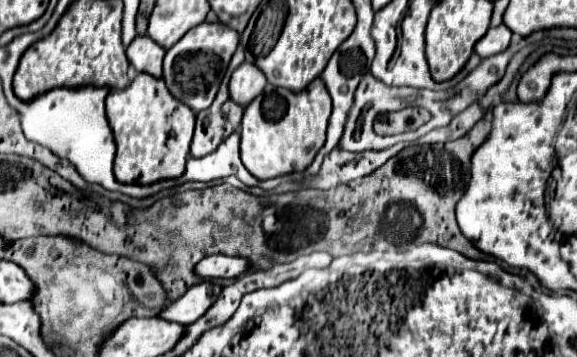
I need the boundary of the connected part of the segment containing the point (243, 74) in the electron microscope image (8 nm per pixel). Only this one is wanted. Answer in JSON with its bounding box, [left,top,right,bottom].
[229,63,267,107]

